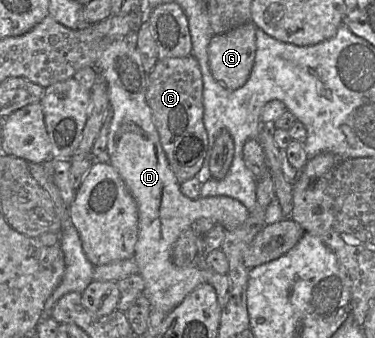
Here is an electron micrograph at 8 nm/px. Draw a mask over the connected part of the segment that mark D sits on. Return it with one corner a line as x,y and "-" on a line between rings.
135,32
108,42
95,63
98,79
106,83
113,117
108,133
109,163
123,179
138,209
139,232
134,260
138,274
145,283
145,295
152,309
169,314
190,293
206,283
199,265
178,267
172,260
173,247
181,233
202,218
212,219
226,231
236,229
249,216
248,209
228,196
190,199
183,194
181,184
173,172
162,147
146,101
148,74
146,73

